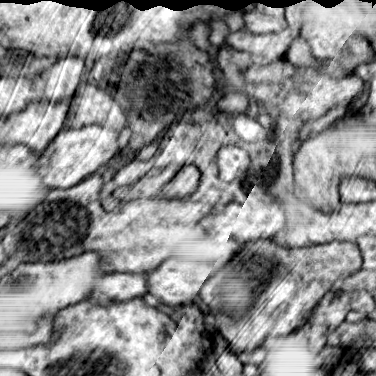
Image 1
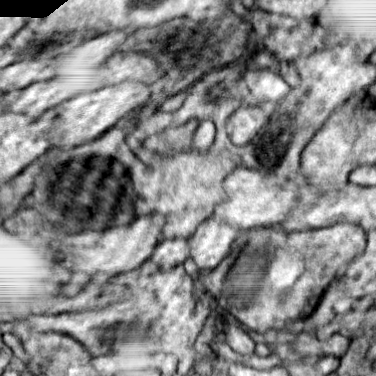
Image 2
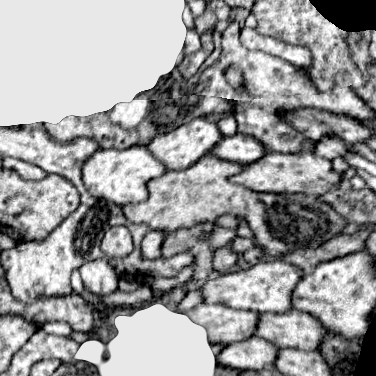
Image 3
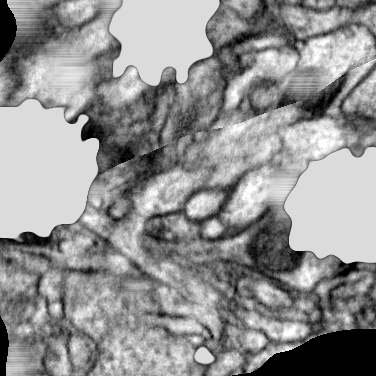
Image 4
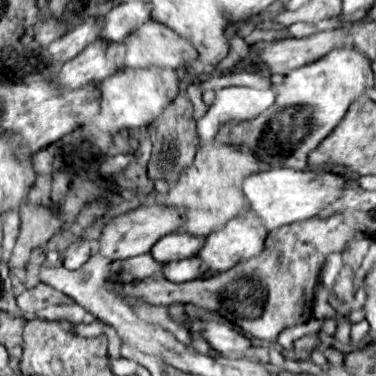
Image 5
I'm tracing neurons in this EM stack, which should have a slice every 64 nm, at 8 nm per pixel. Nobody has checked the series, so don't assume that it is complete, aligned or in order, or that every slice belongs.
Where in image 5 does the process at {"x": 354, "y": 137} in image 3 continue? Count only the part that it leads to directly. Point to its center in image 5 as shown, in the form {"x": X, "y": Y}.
{"x": 272, "y": 291}

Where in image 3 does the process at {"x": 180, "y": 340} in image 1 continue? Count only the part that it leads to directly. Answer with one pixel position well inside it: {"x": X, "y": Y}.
{"x": 268, "y": 80}

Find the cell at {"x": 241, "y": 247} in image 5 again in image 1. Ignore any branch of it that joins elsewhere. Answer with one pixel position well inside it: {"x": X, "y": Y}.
{"x": 172, "y": 285}

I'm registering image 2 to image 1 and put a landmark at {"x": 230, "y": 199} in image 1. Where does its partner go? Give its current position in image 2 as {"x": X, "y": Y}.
{"x": 239, "y": 163}

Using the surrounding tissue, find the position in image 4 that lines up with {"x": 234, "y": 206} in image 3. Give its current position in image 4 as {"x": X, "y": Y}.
{"x": 193, "y": 147}

